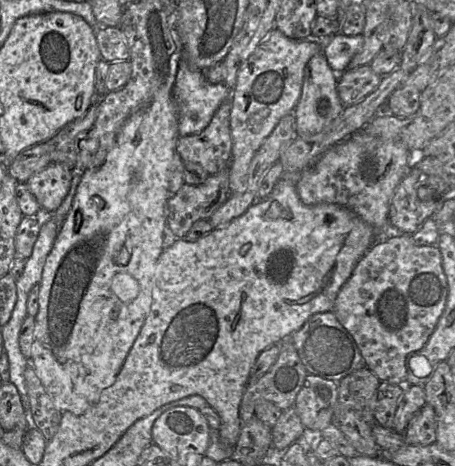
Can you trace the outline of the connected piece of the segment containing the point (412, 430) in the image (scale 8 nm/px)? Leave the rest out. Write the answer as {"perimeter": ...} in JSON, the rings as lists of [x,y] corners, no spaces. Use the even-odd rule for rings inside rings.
{"perimeter":[[[425,404],[412,418],[404,431],[407,445],[429,445],[436,442],[436,415],[432,406]]]}

